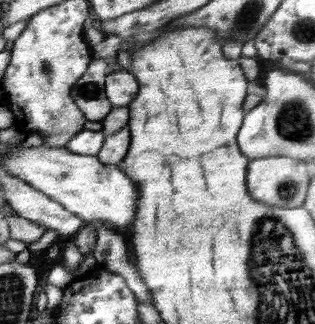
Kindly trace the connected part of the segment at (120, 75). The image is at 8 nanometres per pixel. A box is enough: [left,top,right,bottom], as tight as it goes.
[105,68,138,107]

